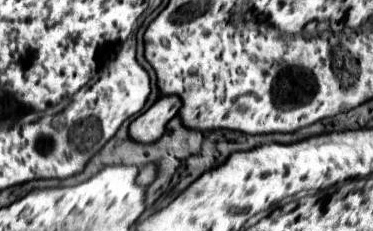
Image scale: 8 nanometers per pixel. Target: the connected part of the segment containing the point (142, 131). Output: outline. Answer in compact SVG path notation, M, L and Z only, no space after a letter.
M164 96L158 98L144 114L140 114L136 120L132 120L128 132L132 140L138 140L140 144L156 142L168 124L180 110L180 98L178 96Z

